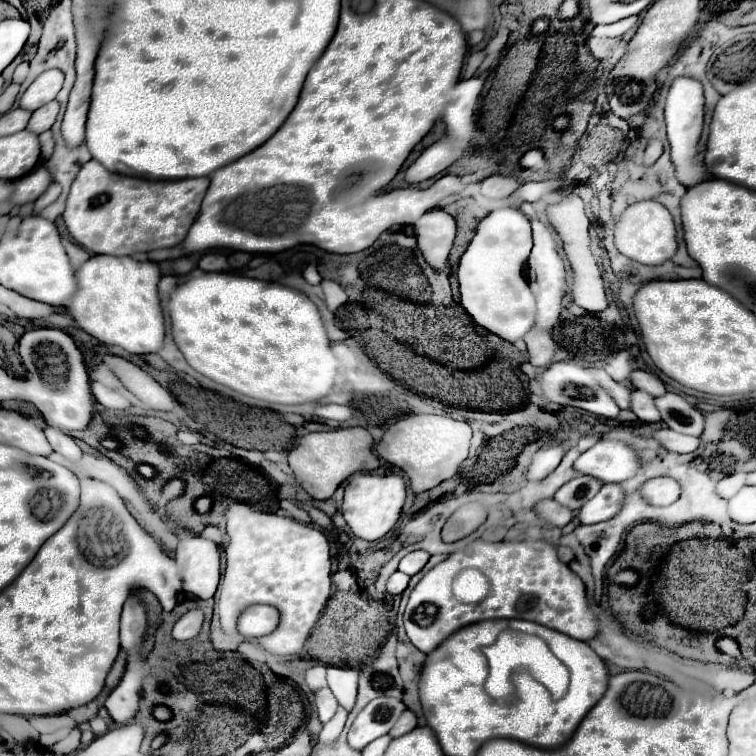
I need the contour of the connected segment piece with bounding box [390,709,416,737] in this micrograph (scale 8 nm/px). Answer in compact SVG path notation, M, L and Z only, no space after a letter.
M406 709L406 711L400 715L398 723L392 727L390 735L392 735L392 737L400 737L400 735L412 731L414 727L416 727L416 715L414 715L410 709Z

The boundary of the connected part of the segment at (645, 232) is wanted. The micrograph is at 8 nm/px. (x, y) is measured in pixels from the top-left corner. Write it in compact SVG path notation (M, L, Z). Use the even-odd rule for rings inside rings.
M640 201L630 205L616 225L614 243L622 255L642 265L660 265L672 259L672 255L676 253L676 227L670 211L658 201Z

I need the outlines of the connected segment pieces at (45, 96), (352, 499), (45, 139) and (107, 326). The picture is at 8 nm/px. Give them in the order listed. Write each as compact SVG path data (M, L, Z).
M58 69L44 71L24 91L24 95L20 97L20 107L28 109L28 111L36 111L38 107L42 107L42 105L50 103L52 99L56 99L58 91L62 89L62 83L64 83L64 73L62 71L58 71Z
M354 473L348 477L344 503L342 503L342 515L356 537L366 539L366 541L378 541L396 525L404 499L406 499L406 483L400 475Z
M46 131L40 135L40 145L42 145L42 161L50 159L52 151L54 151L54 139L52 139L52 131Z
M92 255L78 271L78 291L76 295L66 303L68 313L78 321L78 325L96 337L100 343L106 345L118 345L126 349L128 353L158 353L164 345L164 315L160 309L158 299L158 281L160 281L160 269L152 261L134 261L130 257L114 257L114 255Z

